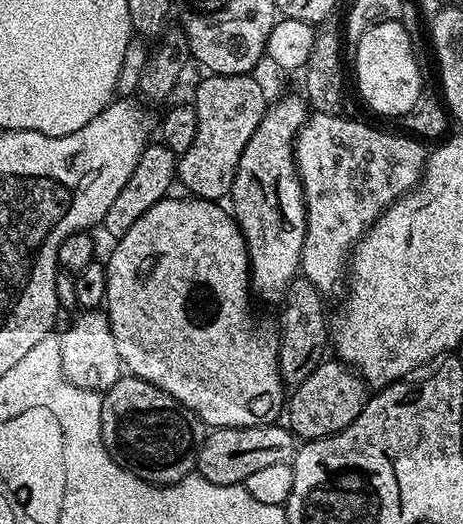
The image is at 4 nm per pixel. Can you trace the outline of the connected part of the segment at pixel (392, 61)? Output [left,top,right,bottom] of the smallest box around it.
[353,21,424,117]

